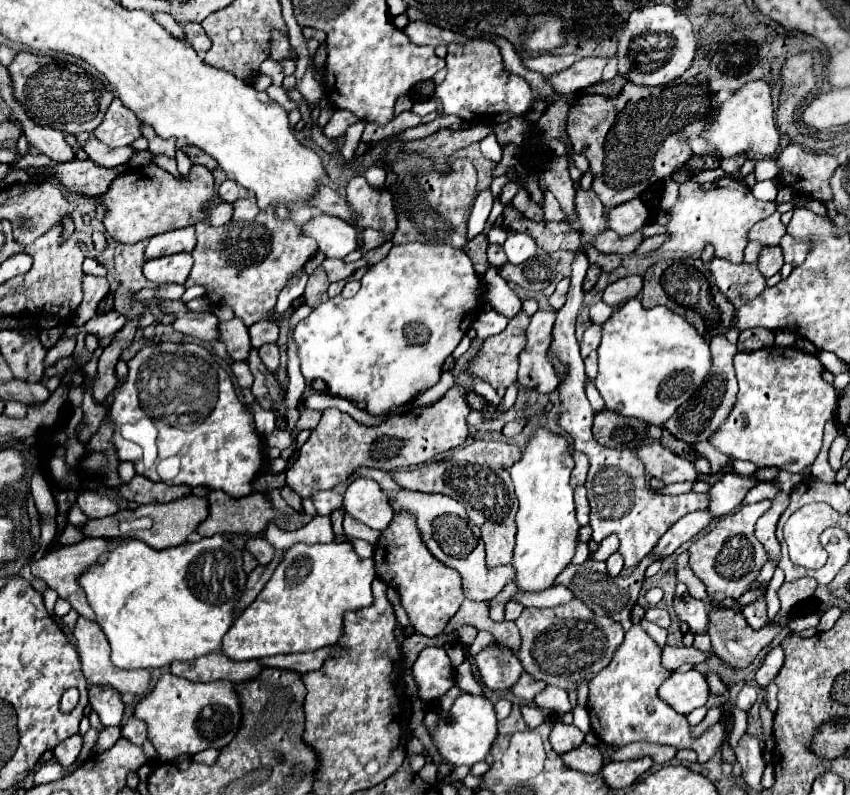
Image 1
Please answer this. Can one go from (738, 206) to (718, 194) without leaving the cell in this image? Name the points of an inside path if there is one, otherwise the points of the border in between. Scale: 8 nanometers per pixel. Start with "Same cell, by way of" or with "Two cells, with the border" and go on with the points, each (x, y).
Same cell, by way of (727, 205)

